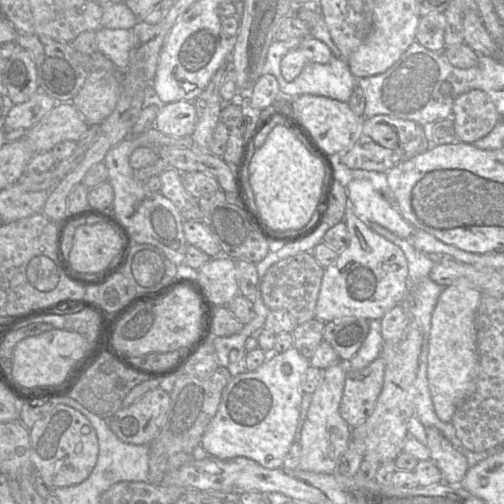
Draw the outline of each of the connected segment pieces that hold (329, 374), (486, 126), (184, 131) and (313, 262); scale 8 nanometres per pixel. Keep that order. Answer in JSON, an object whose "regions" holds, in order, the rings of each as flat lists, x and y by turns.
{"regions":[[[344,362,323,370,322,380,312,394,299,443,301,448,300,469,302,470,324,474,335,473,338,461,348,448,353,428,347,424,339,412,347,371]],[[470,90,454,100,451,118,458,141,473,144,490,133,500,117,494,103,482,90]],[[180,100,163,104,154,121,154,127,164,134,191,136,196,122,196,110,192,102]],[[310,252,290,256,270,266,260,283,260,292,265,305,270,309,286,310,297,325,315,318,316,303,325,268]]]}

